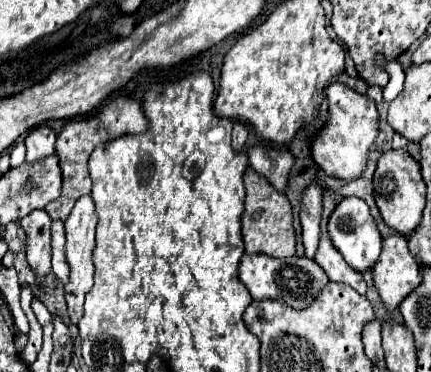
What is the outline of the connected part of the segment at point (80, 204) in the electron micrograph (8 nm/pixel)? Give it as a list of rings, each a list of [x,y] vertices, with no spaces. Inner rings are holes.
[[[83,195],[75,201],[75,207],[71,209],[69,217],[65,219],[65,257],[67,257],[67,265],[69,265],[69,281],[65,283],[65,301],[67,301],[67,315],[69,321],[73,325],[79,323],[79,319],[83,317],[83,301],[85,295],[91,291],[93,287],[93,249],[95,249],[95,225],[97,225],[97,213],[95,213],[95,203],[91,199],[91,195]]]

